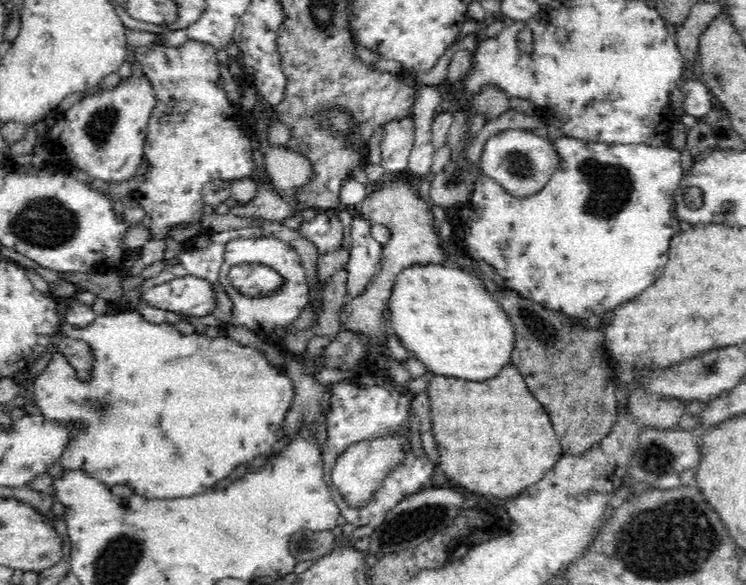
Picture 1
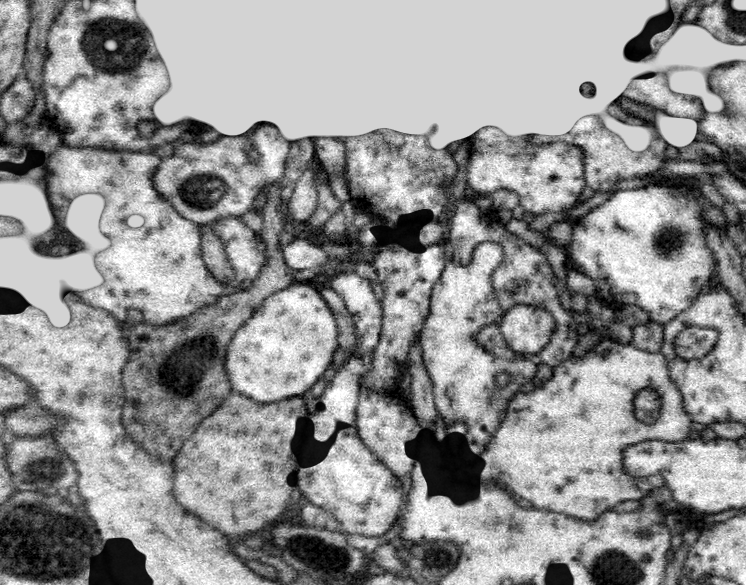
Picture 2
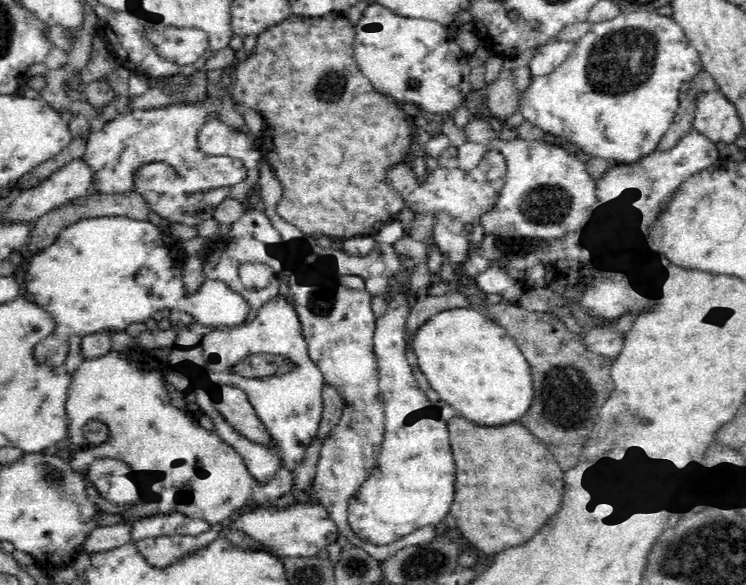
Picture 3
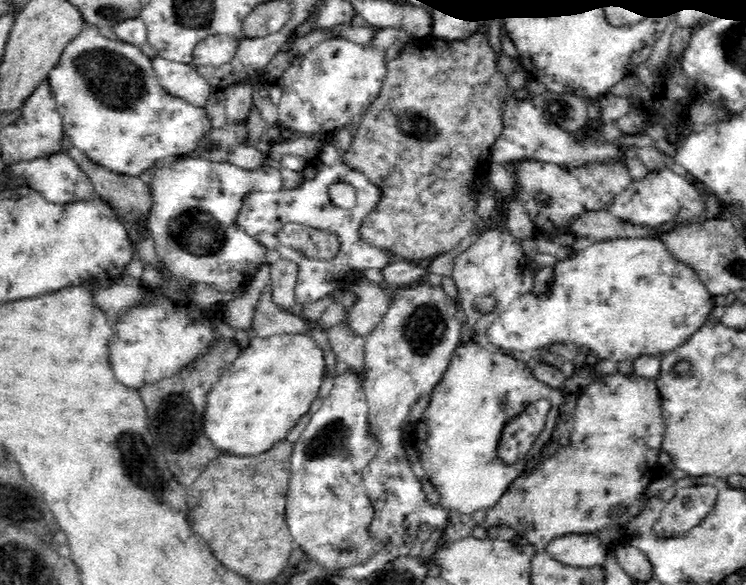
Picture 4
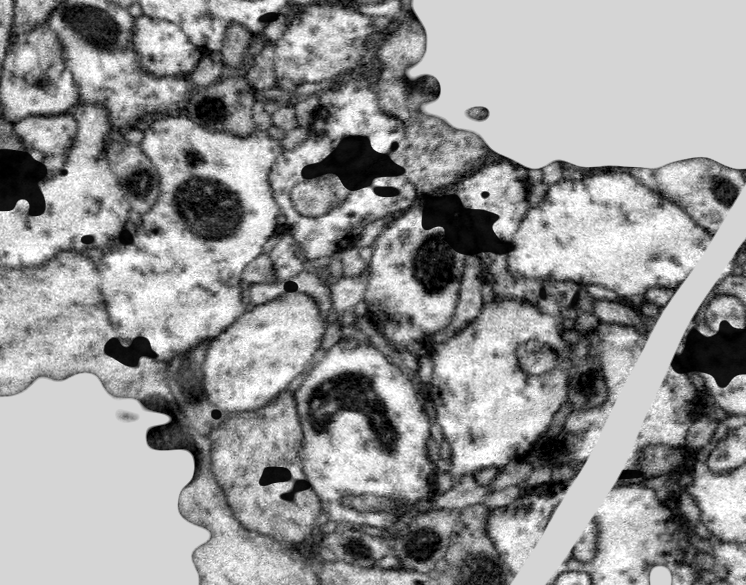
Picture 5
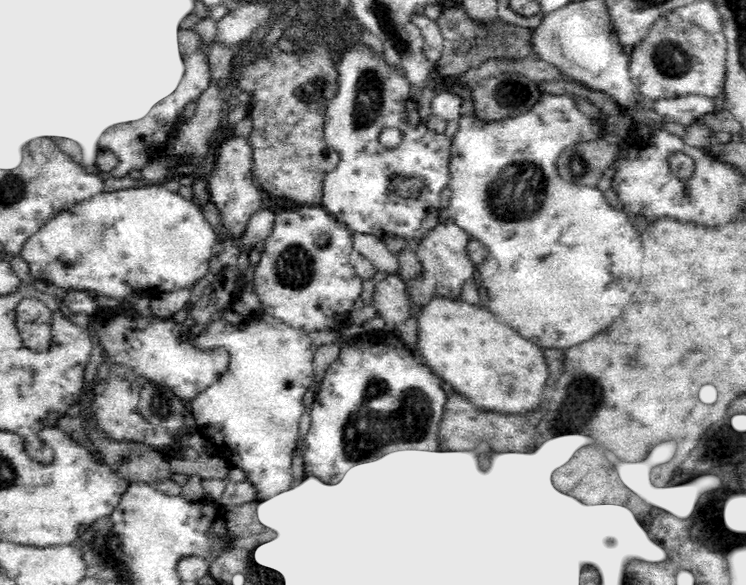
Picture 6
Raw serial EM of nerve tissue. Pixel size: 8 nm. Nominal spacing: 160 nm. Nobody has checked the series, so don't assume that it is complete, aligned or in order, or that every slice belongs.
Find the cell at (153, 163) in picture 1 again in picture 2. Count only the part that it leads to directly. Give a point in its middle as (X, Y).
(546, 178)

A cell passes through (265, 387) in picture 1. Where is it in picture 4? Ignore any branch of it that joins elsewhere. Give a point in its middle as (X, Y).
(616, 431)

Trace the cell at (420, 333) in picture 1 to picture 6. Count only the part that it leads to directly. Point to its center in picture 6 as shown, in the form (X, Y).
(494, 368)

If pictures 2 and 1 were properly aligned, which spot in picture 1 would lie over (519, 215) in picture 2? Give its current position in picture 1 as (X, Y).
(206, 200)

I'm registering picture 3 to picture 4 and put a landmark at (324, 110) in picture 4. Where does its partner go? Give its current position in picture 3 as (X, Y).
(421, 87)

